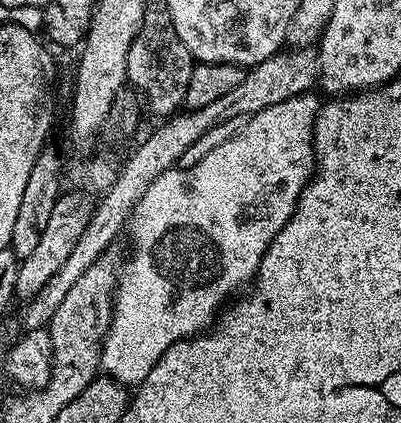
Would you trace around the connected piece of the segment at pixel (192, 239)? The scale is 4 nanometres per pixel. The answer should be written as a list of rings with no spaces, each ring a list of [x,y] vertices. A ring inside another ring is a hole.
[[[309,91],[251,114],[237,133],[202,154],[189,169],[170,168],[146,187],[130,218],[132,265],[119,274],[112,322],[100,352],[100,369],[108,372],[105,374],[111,380],[125,387],[139,385],[175,341],[205,332],[229,300],[227,297],[255,278],[262,255],[266,255],[278,231],[286,227],[302,191],[314,176],[312,128],[322,104],[314,94]]]

